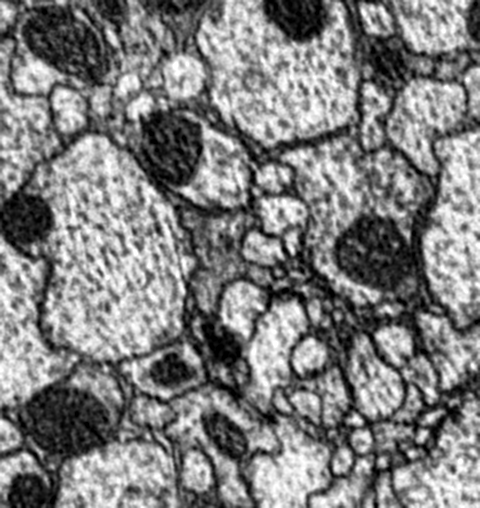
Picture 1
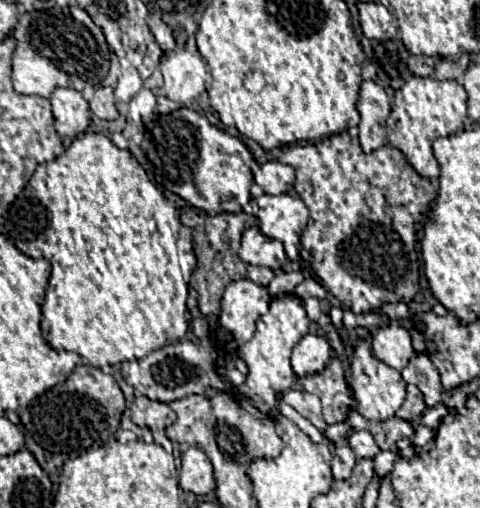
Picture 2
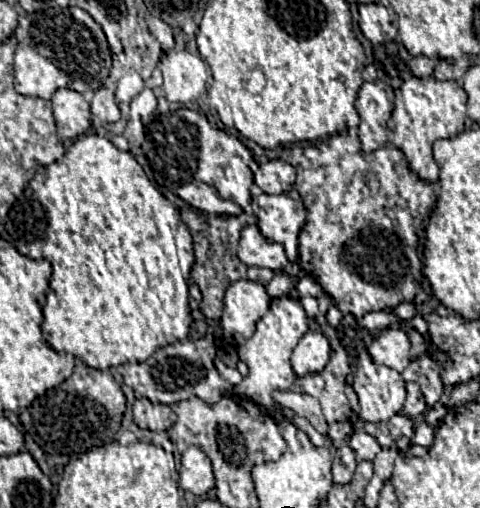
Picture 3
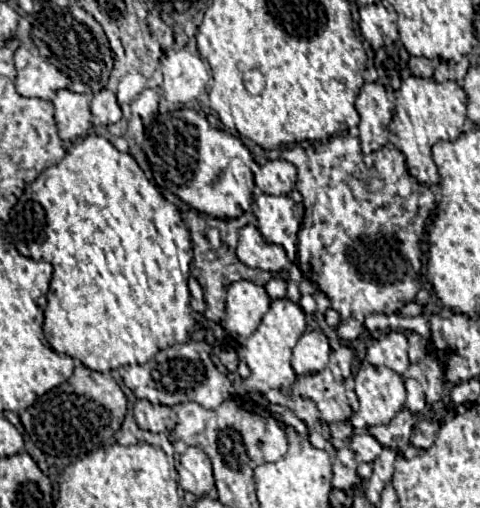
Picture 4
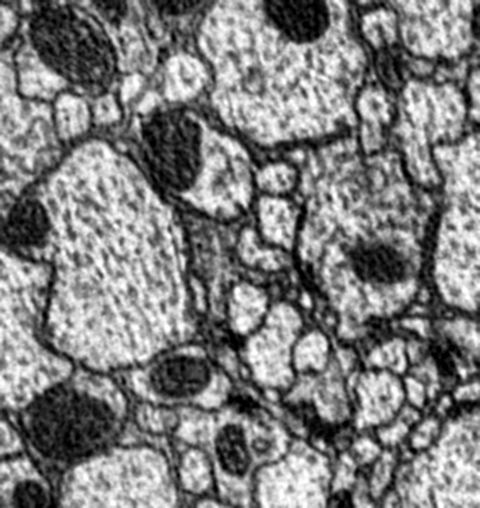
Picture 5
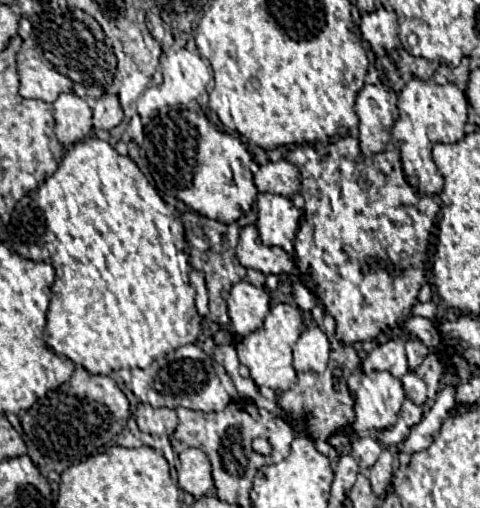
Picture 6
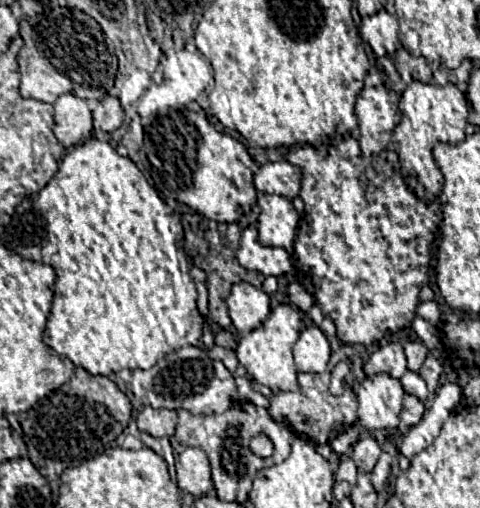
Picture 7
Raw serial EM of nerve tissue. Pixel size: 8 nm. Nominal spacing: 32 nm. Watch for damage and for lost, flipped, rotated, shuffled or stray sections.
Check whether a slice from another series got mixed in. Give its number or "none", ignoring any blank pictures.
none

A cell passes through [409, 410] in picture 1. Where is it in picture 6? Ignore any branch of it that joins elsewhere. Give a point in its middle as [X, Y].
[416, 390]

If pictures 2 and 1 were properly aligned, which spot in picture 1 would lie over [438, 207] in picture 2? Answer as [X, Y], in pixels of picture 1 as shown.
[438, 207]

